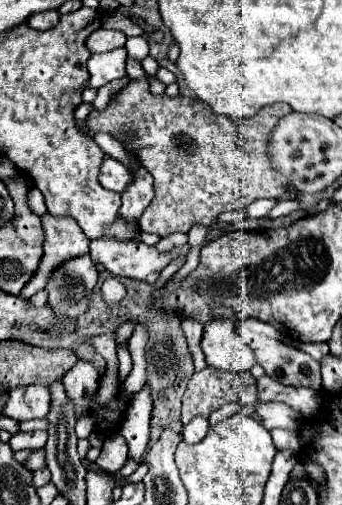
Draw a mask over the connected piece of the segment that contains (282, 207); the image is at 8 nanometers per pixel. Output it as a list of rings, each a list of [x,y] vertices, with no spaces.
[[[278,201],[276,207],[268,213],[268,219],[276,219],[276,217],[282,217],[286,213],[292,213],[298,209],[298,203],[296,201]]]

